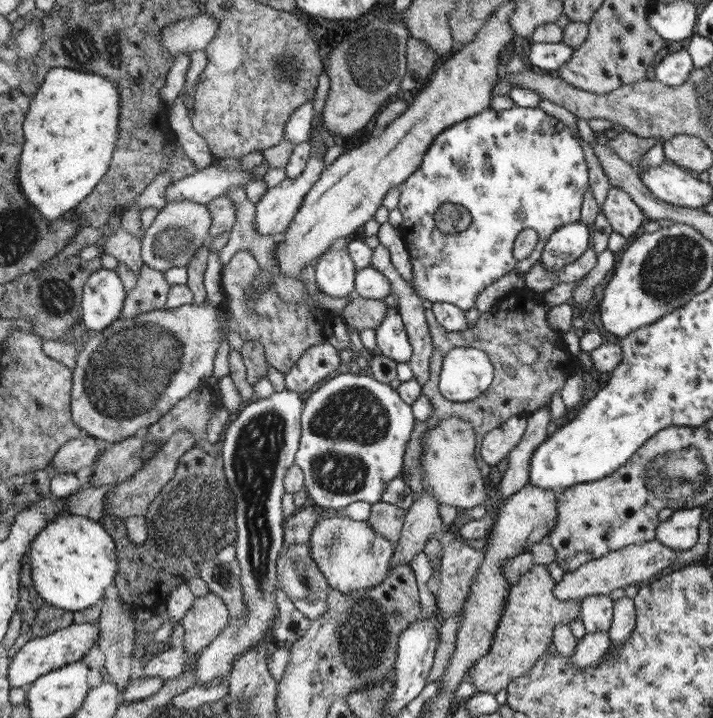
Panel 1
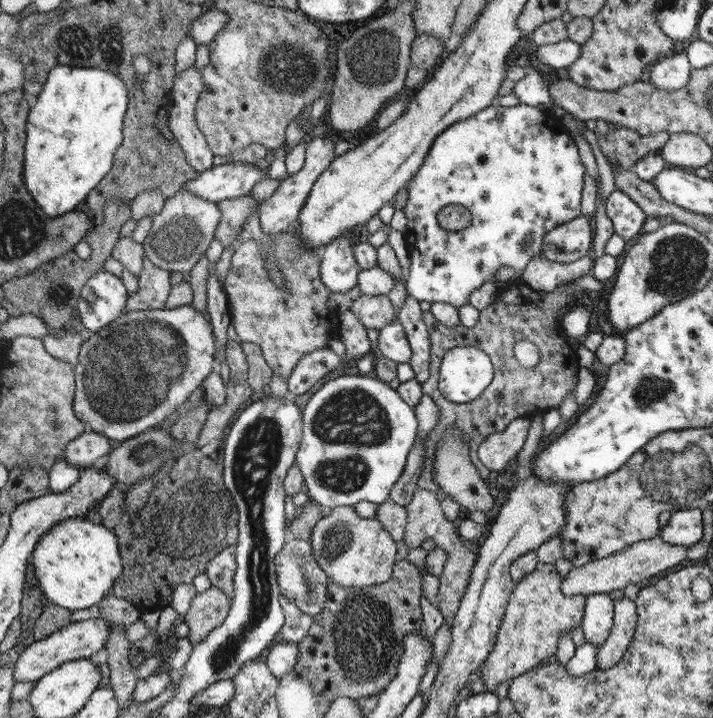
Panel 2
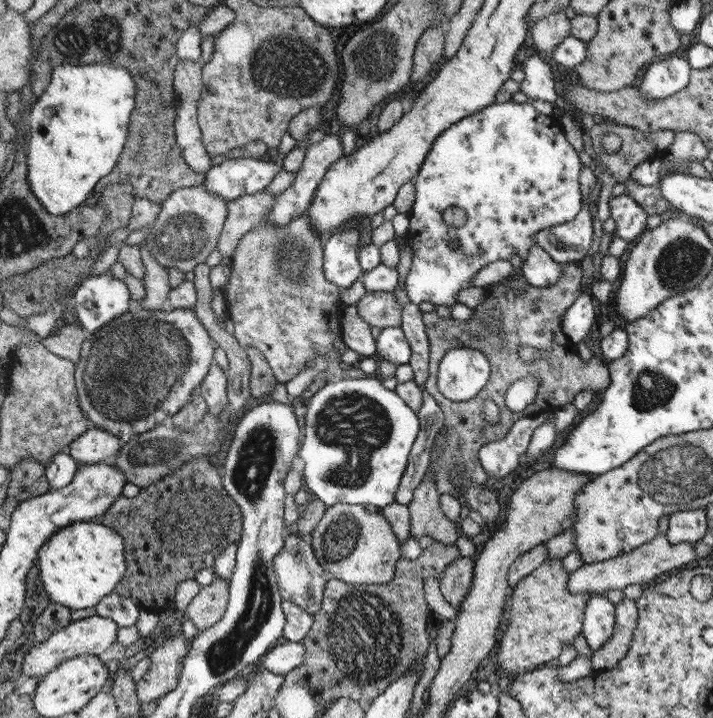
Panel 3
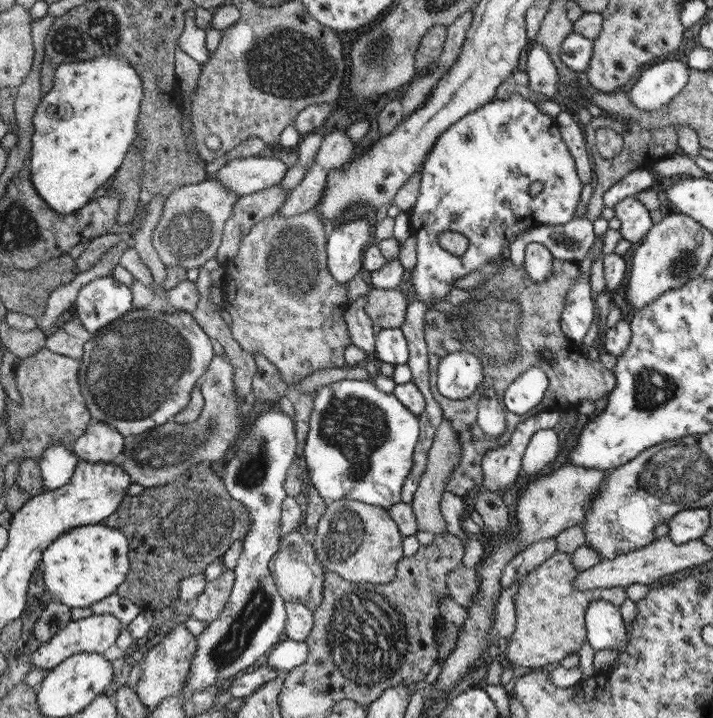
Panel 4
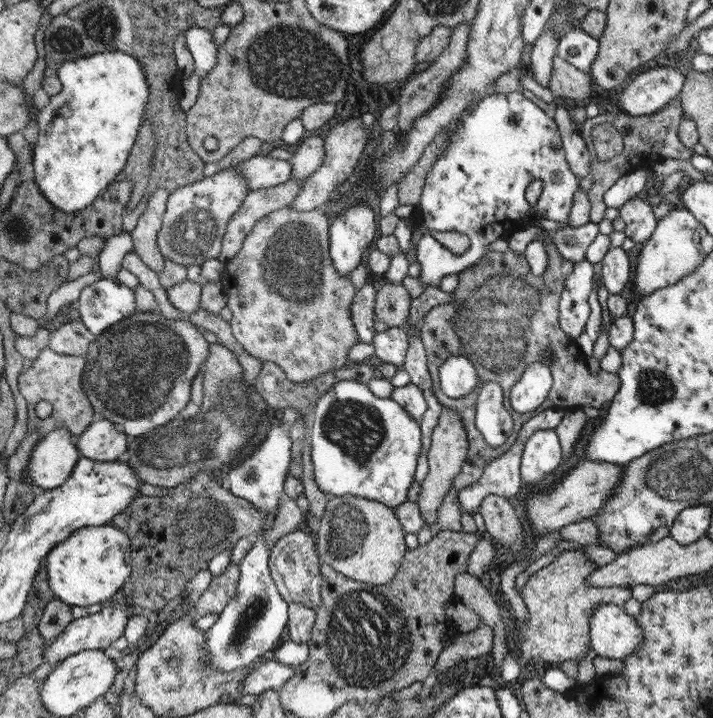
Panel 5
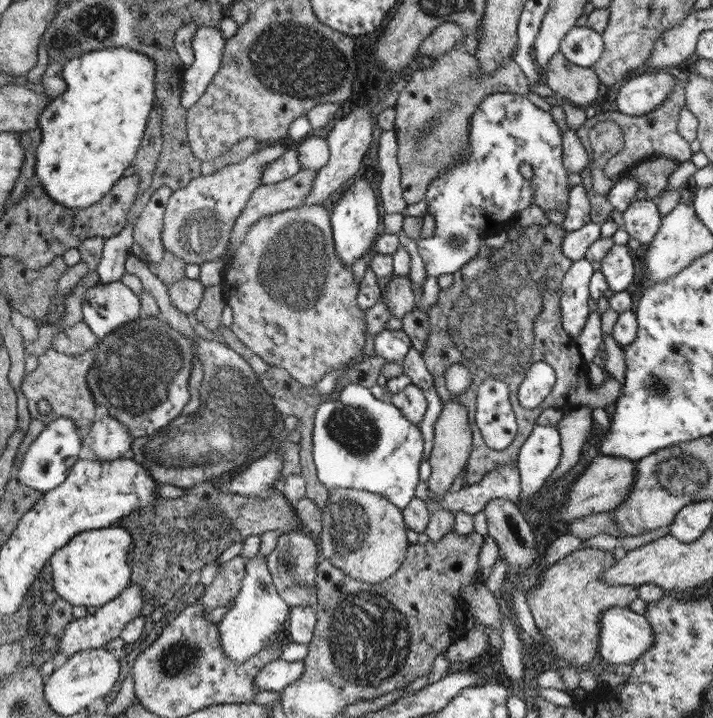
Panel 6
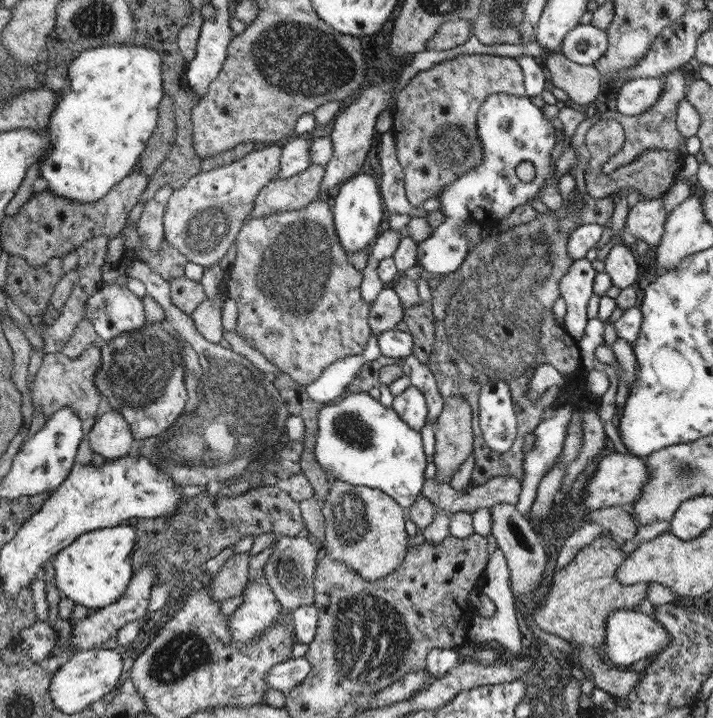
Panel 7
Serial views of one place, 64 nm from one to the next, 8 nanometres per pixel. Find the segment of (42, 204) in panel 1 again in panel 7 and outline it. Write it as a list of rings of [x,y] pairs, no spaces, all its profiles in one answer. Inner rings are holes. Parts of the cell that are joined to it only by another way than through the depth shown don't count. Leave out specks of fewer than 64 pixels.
[[[117,44],[117,46],[103,46],[103,48],[89,48],[85,52],[79,54],[79,60],[75,60],[75,64],[71,64],[69,68],[69,76],[71,76],[71,84],[69,84],[69,92],[63,94],[63,98],[57,102],[55,112],[51,112],[51,122],[47,126],[47,134],[51,136],[53,148],[49,152],[49,156],[41,162],[39,166],[39,174],[41,178],[47,180],[49,184],[49,192],[59,196],[59,198],[73,198],[75,202],[93,202],[99,200],[101,196],[105,196],[115,184],[119,184],[125,176],[129,176],[131,172],[137,170],[139,164],[139,156],[143,154],[143,150],[147,148],[147,142],[151,140],[151,136],[155,134],[155,128],[159,124],[159,104],[163,100],[167,100],[165,90],[163,90],[163,58],[159,58],[157,50],[147,46],[147,44]]]

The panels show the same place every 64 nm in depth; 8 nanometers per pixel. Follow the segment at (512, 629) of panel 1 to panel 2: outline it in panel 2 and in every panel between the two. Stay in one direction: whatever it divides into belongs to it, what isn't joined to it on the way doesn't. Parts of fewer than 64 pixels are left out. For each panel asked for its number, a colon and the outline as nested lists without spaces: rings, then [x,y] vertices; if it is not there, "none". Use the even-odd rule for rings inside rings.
2: [[[541,562],[531,574],[513,586],[503,624],[499,628],[499,640],[495,642],[491,656],[487,656],[481,672],[477,674],[481,676],[479,682],[483,682],[487,690],[493,690],[501,682],[515,680],[515,676],[523,676],[539,664],[553,660],[557,654],[559,638],[571,636],[571,632],[581,626],[587,596],[565,596],[561,586],[563,578],[557,574],[555,564],[547,562]]]

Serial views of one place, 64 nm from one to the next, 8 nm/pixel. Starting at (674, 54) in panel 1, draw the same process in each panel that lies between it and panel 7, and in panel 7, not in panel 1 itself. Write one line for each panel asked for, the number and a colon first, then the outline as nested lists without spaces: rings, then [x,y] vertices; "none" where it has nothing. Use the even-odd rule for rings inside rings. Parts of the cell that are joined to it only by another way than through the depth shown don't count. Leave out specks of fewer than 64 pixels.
2: [[[685,54],[667,56],[661,62],[653,64],[647,76],[647,82],[653,84],[657,92],[677,92],[687,86],[691,76],[691,66]]]
3: [[[665,58],[663,62],[651,64],[651,68],[641,76],[641,80],[637,82],[635,88],[637,88],[637,92],[641,94],[641,98],[645,102],[665,100],[665,98],[677,94],[679,90],[683,90],[689,84],[689,74],[691,74],[691,68],[689,68],[687,60],[683,60],[683,58]]]
4: [[[657,62],[647,68],[647,72],[639,74],[639,80],[631,84],[625,94],[631,104],[641,112],[659,112],[665,104],[669,104],[681,88],[687,84],[687,70],[681,62]]]
5: [[[657,68],[635,76],[619,94],[617,106],[621,114],[641,118],[663,110],[683,86],[683,76],[675,68]]]
6: [[[643,72],[629,78],[615,96],[615,110],[625,116],[643,116],[655,110],[673,90],[675,78],[663,72]]]
7: [[[635,78],[631,82],[623,82],[615,96],[615,110],[625,116],[635,116],[651,108],[663,90],[661,78]]]

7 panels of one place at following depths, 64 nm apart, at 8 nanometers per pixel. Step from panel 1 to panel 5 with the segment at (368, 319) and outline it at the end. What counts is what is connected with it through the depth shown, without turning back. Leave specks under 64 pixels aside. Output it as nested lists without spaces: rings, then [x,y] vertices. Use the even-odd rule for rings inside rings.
[[[381,282],[377,286],[375,308],[379,320],[391,324],[393,328],[401,328],[411,312],[411,298],[401,282]]]

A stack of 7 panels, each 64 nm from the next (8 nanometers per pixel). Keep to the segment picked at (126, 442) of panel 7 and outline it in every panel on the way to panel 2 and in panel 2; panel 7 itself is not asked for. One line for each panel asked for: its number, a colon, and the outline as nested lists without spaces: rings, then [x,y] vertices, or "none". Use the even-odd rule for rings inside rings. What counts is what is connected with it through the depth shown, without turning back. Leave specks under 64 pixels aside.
2: [[[87,430],[85,434],[77,436],[75,440],[71,440],[65,446],[63,458],[69,460],[69,466],[91,468],[95,464],[95,460],[99,460],[103,456],[109,456],[109,452],[113,448],[117,448],[117,442],[111,442],[103,434]]]
3: [[[89,426],[89,430],[79,436],[75,442],[69,444],[67,448],[67,454],[71,454],[77,464],[99,464],[105,462],[107,458],[113,458],[119,454],[123,442],[119,442],[119,438],[103,432],[103,430],[97,430],[95,426]]]
4: [[[91,422],[85,432],[71,444],[79,460],[109,464],[117,454],[123,454],[125,438],[105,422]]]
5: [[[103,418],[99,422],[91,422],[75,444],[85,458],[97,462],[115,462],[125,450],[129,450],[129,440],[131,438],[121,432],[117,424]]]
6: [[[103,416],[101,420],[93,422],[91,432],[87,438],[83,438],[83,444],[87,444],[99,460],[117,460],[123,452],[127,452],[133,444],[131,432],[113,416]]]

